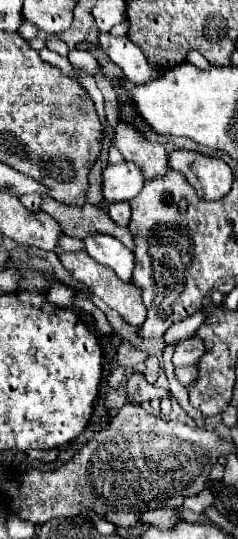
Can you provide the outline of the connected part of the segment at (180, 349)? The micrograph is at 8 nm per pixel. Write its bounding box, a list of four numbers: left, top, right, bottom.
[174,337,204,367]

